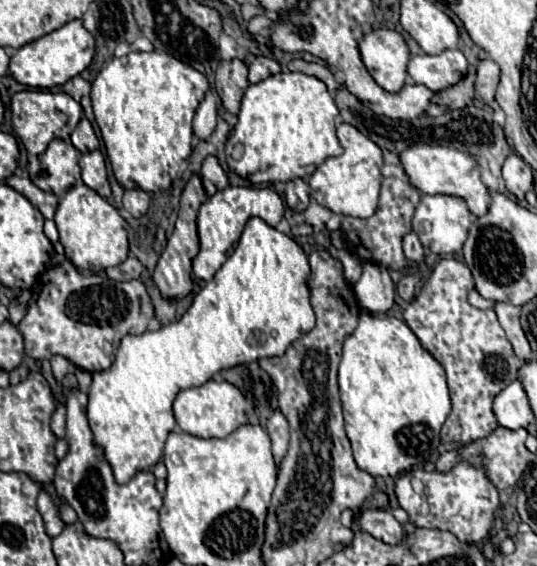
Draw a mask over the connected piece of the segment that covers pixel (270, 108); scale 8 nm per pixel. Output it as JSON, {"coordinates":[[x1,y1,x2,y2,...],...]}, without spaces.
{"coordinates":[[279,72,259,84,251,84,241,102,239,122,227,140,227,164,251,184,307,178,327,158,343,152,335,134,337,114,339,110,325,82,315,76]]}

